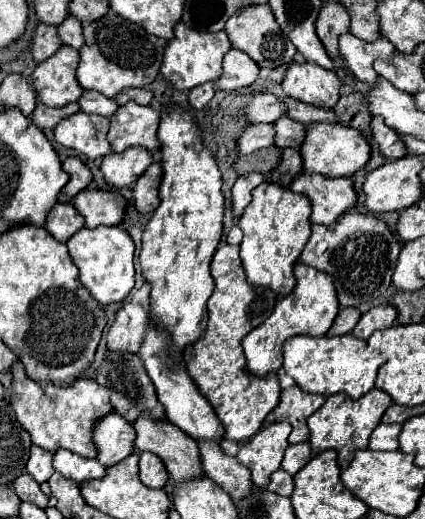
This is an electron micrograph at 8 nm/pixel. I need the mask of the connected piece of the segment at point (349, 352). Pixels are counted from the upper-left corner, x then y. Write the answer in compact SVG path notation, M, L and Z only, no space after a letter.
M297 335L291 337L283 347L283 371L295 379L295 383L307 393L319 395L335 395L345 393L351 399L359 399L367 391L375 387L375 377L379 367L385 363L385 355L381 351L369 349L367 341L349 335L339 337L311 337Z

